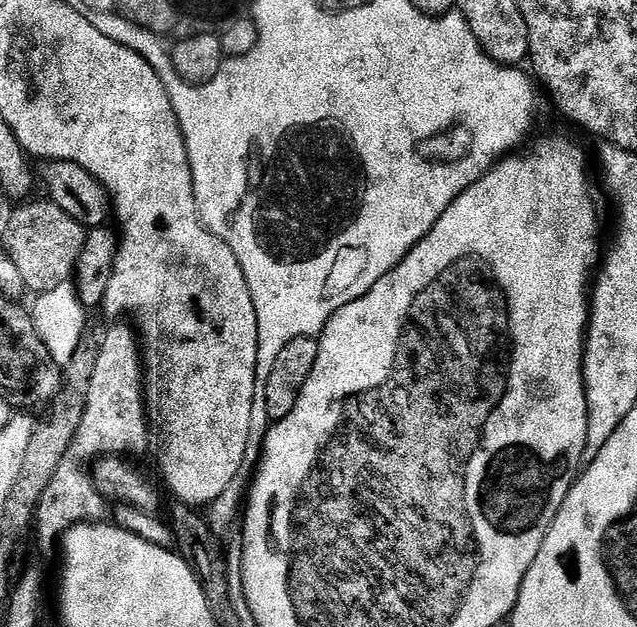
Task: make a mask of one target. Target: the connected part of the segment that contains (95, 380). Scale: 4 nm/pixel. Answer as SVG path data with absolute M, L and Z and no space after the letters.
M129 326L107 330L87 381L85 413L74 441L62 460L70 460L70 468L85 469L86 463L106 455L144 455L152 446L150 423L145 407L144 366L140 344Z

